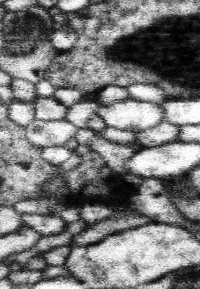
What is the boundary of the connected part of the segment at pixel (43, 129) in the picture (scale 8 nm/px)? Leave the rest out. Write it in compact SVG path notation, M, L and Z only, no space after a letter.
M35 118L25 129L26 139L42 148L65 145L71 137L76 136L78 127L65 118L55 121L41 121Z

